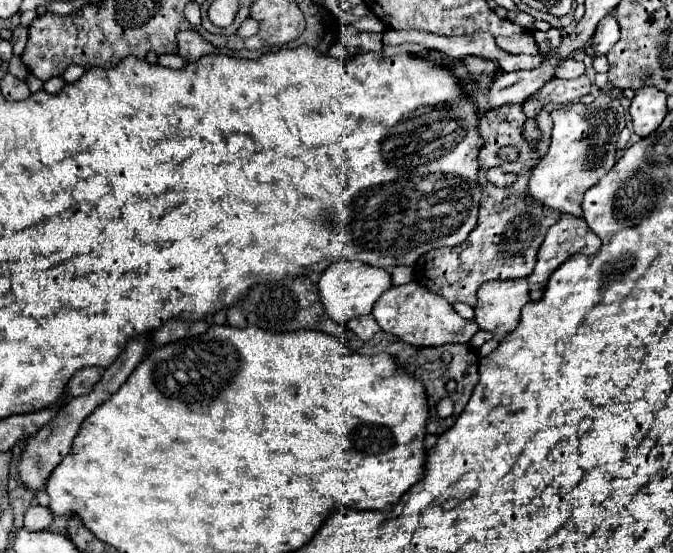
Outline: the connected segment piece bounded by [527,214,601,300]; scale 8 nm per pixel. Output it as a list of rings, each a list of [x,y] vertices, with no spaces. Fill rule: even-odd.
[[[561,214],[561,218],[547,230],[545,240],[543,240],[543,244],[541,244],[541,248],[539,248],[539,254],[537,254],[535,270],[533,270],[533,274],[527,278],[527,282],[529,282],[529,286],[531,286],[531,288],[529,288],[531,300],[539,300],[539,298],[543,296],[543,290],[545,290],[545,284],[547,284],[551,272],[553,272],[559,264],[563,264],[563,262],[569,258],[569,254],[573,254],[573,252],[595,254],[595,252],[599,252],[599,248],[601,248],[599,236],[585,224],[583,218],[577,218],[577,216],[571,216],[571,214]]]

